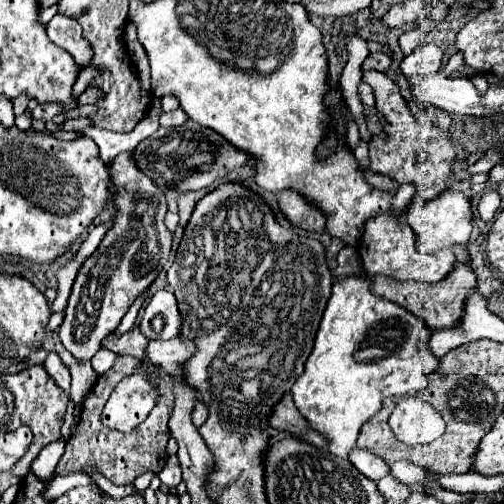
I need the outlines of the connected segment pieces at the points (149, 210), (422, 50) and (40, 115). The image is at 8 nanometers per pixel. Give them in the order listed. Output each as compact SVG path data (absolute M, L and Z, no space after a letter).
M131 153L117 155L109 165L109 175L115 191L115 221L101 245L81 265L59 327L63 347L77 361L87 361L101 349L101 341L117 329L133 299L157 279L171 251L173 235L163 223L167 213L165 193L135 167Z
M425 43L419 45L409 57L401 61L401 71L405 77L411 75L427 75L427 73L437 73L441 67L441 49L437 45Z
M51 103L51 105L37 105L33 111L31 111L31 115L35 117L35 119L43 119L43 121L53 121L57 115L61 115L65 109L61 109L59 105L55 105L55 103Z

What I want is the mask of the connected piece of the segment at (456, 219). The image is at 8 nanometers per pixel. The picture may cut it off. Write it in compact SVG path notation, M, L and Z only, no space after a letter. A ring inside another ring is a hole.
M449 187L443 195L439 195L431 203L425 203L425 205L411 203L409 211L405 213L405 220L411 225L416 235L415 245L423 253L433 253L433 251L439 251L443 247L451 249L455 245L459 245L467 251L469 237L471 237L471 231L473 231L473 225L471 225L473 211L471 211L471 203L465 199L465 195L455 191L453 187Z

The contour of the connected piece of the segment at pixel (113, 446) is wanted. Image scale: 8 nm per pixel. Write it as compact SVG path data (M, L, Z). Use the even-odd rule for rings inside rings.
M117 357L115 365L99 375L97 383L93 385L93 391L91 395L85 399L83 403L83 411L81 411L81 421L71 437L71 441L67 443L65 447L65 453L55 469L55 475L67 475L67 473L79 473L83 469L97 469L101 471L111 483L115 485L129 485L133 483L135 477L147 473L147 471L153 471L153 473L159 473L163 469L163 465L167 463L167 441L171 437L169 433L169 427L167 427L167 421L169 421L169 415L171 415L171 395L169 397L163 397L159 401L159 405L147 415L147 419L135 427L131 433L119 433L115 429L109 429L109 427L103 427L101 423L101 413L103 413L103 407L109 399L109 393L115 389L115 385L125 377L125 375L131 375L137 367L137 359L135 357Z

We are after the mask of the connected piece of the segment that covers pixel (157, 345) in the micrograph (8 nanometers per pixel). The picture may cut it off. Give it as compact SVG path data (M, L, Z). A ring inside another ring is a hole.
M183 337L171 341L149 341L147 347L147 361L169 371L179 369L191 355L195 355L195 343Z

